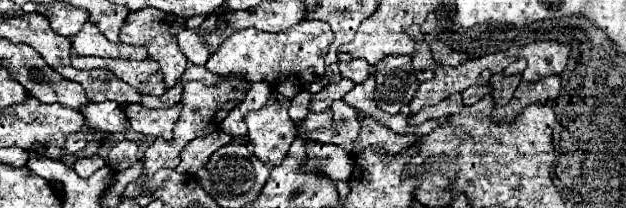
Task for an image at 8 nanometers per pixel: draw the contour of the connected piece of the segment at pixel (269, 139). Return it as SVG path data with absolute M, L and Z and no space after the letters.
M274 90L260 110L244 116L248 126L248 142L254 148L254 156L270 168L282 164L290 144L296 140L288 106L290 98Z

